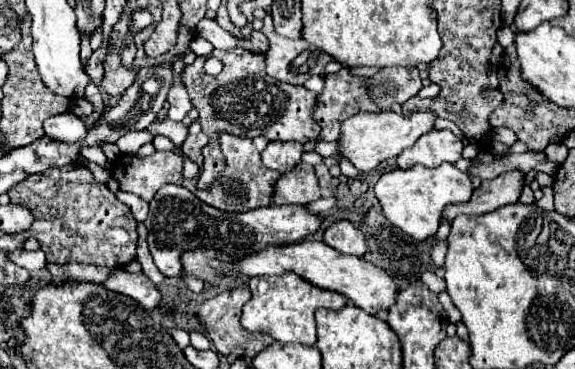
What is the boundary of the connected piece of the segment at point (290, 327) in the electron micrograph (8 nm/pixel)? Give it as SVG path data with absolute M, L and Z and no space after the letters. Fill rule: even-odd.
M287 273L279 277L267 277L271 287L267 293L255 291L247 305L243 305L241 325L249 333L267 333L275 341L281 343L299 343L299 345L315 345L315 309L327 307L327 309L341 309L347 299L343 295L335 295L333 291L319 291L319 287L311 287L305 279L299 279L299 275Z

